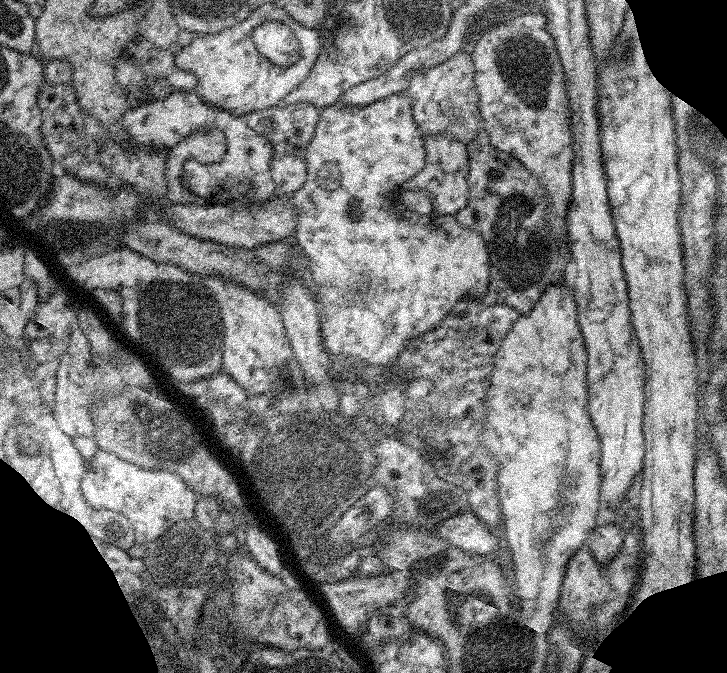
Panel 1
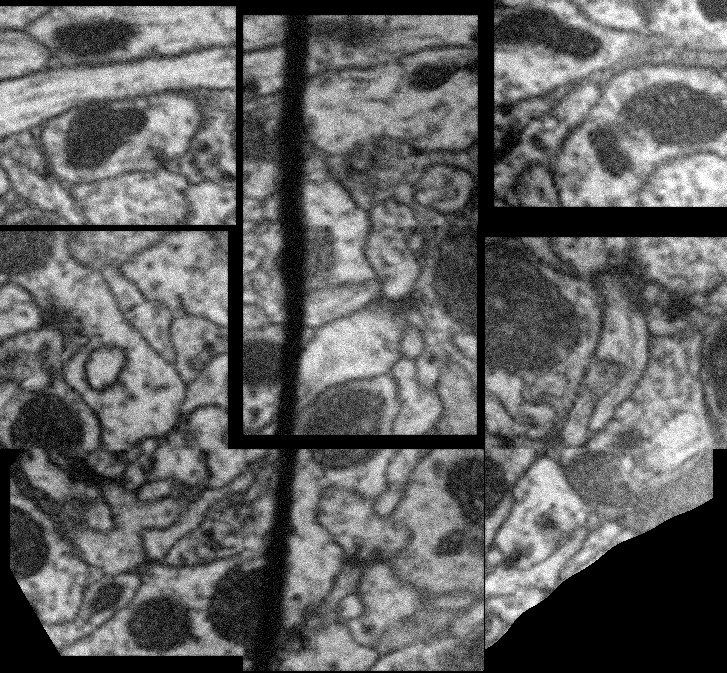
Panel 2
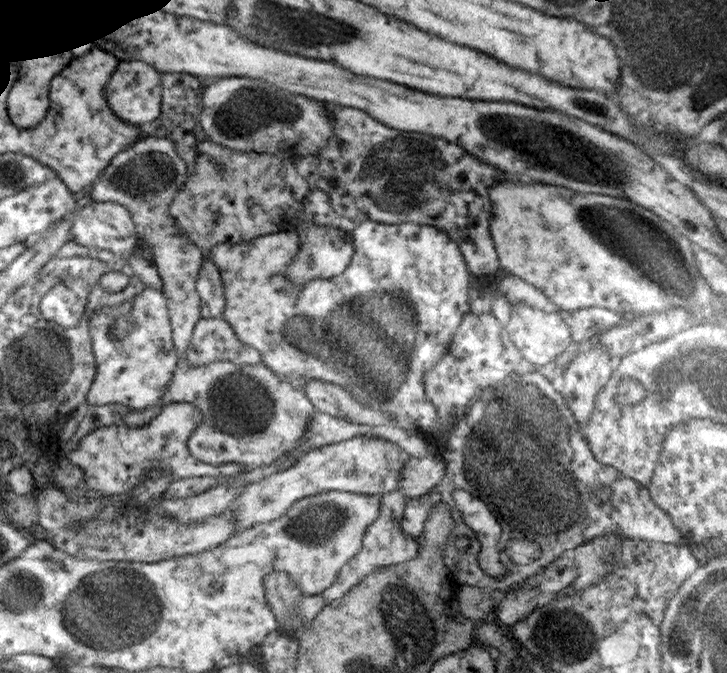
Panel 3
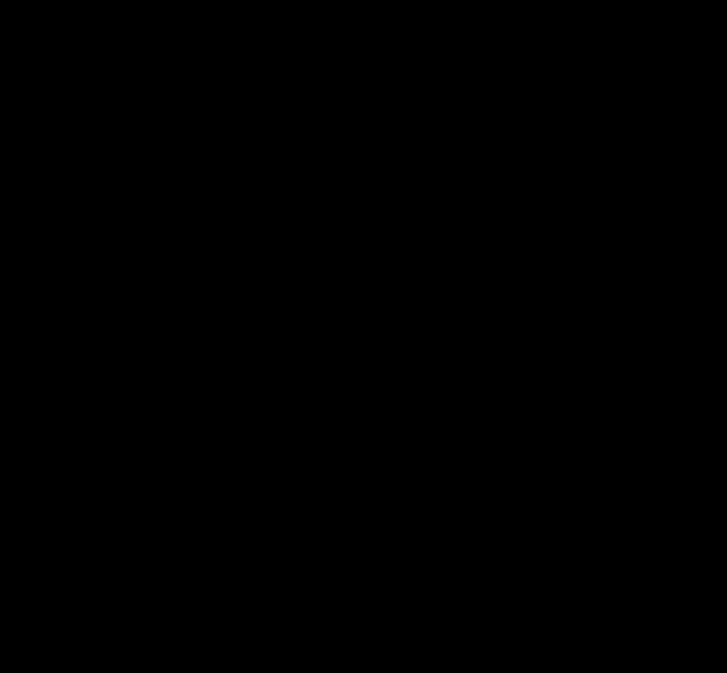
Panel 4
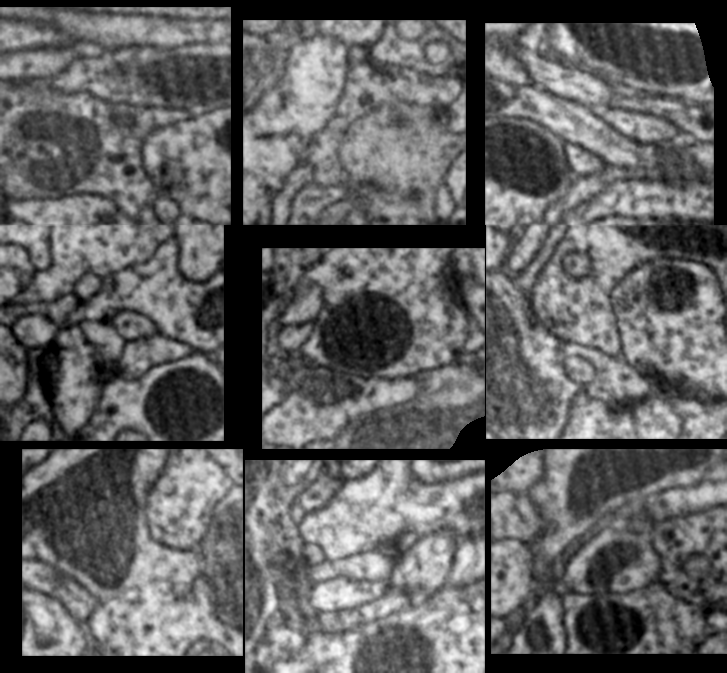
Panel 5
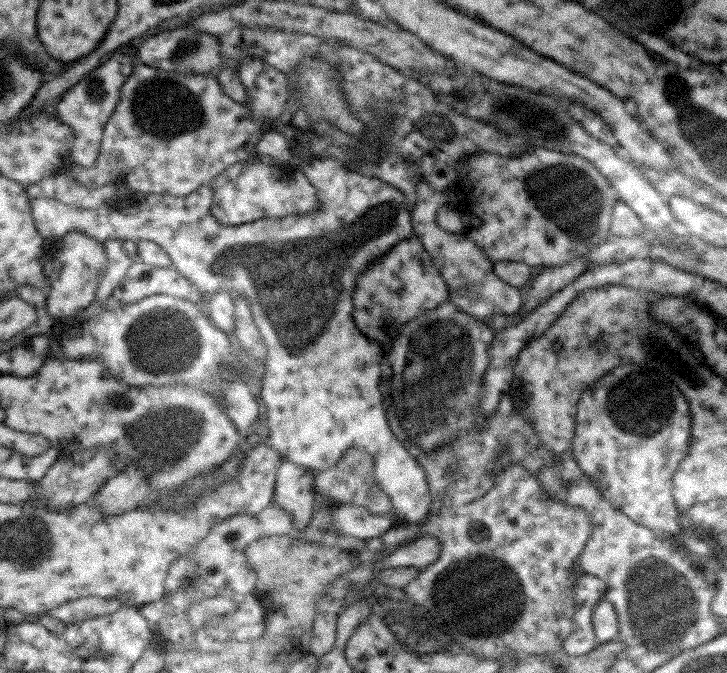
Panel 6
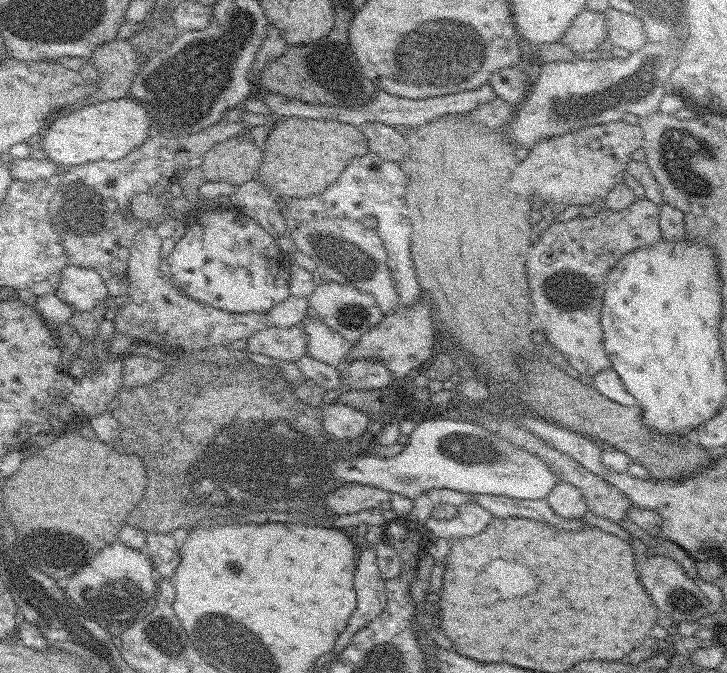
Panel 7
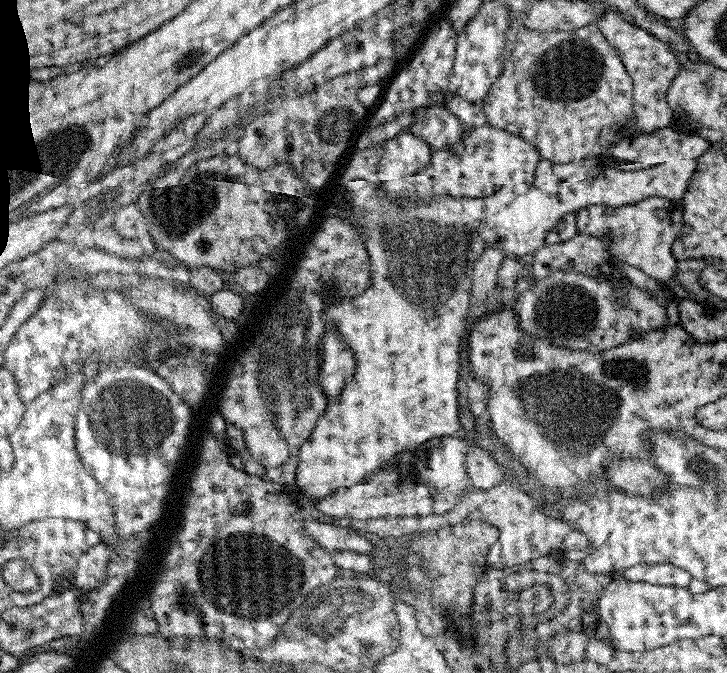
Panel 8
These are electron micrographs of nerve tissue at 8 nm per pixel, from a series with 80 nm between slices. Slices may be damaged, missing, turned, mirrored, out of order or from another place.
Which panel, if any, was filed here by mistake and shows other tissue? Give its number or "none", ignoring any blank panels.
7

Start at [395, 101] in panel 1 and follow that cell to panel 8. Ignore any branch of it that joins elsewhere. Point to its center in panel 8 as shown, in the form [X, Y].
[406, 332]

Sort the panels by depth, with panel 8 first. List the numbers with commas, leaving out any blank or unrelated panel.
8, 6, 5, 3, 2, 1

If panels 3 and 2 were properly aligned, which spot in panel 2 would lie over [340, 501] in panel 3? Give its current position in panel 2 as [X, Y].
[348, 396]

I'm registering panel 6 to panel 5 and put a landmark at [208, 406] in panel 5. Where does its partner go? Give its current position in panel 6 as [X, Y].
[184, 351]

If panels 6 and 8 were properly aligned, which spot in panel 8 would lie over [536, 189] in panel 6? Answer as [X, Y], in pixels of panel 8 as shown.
[214, 192]

